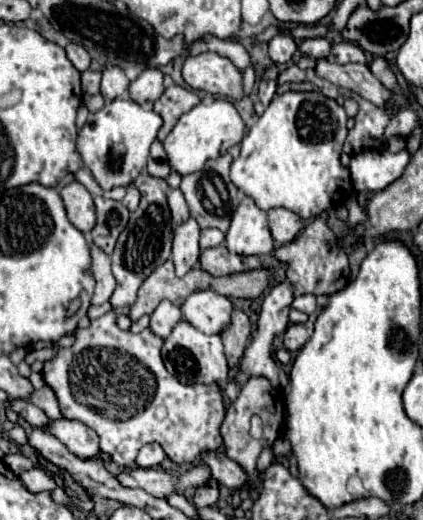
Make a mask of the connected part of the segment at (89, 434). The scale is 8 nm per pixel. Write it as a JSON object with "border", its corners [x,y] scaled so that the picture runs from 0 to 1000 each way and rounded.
{"border":[[[128,808],[118,812],[123,823],[118,831],[170,869],[180,873],[184,881],[194,885],[227,885],[232,873],[236,873],[236,858],[232,858],[232,835],[199,819],[194,812],[180,812],[180,808]]]}

